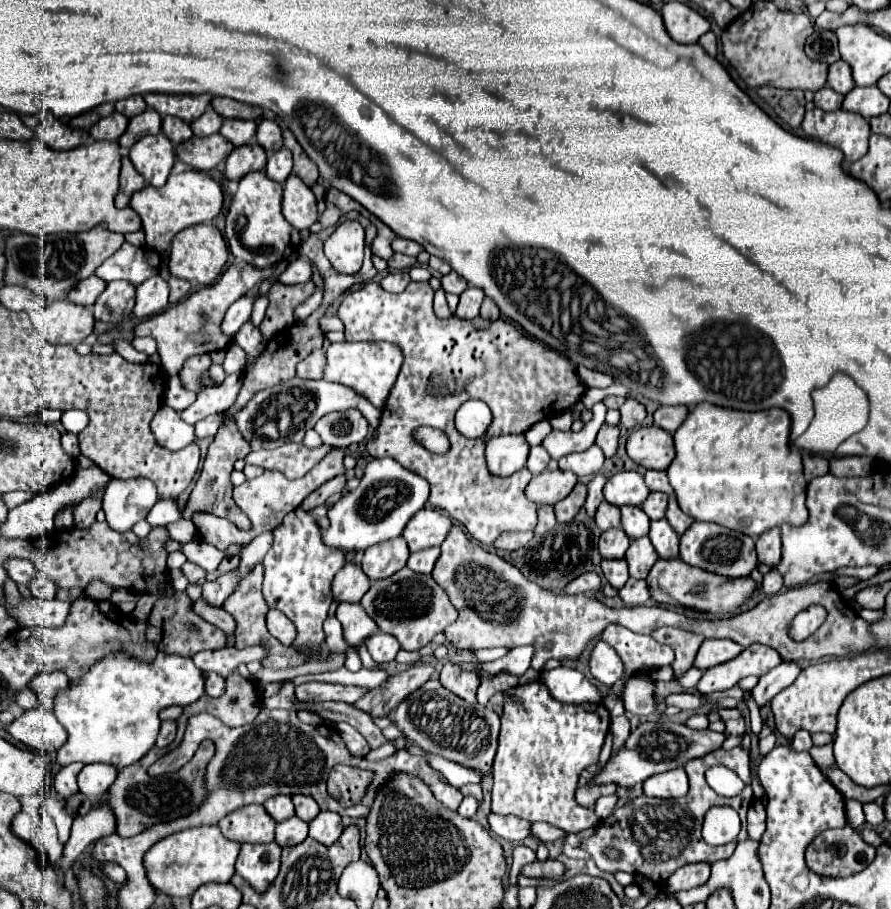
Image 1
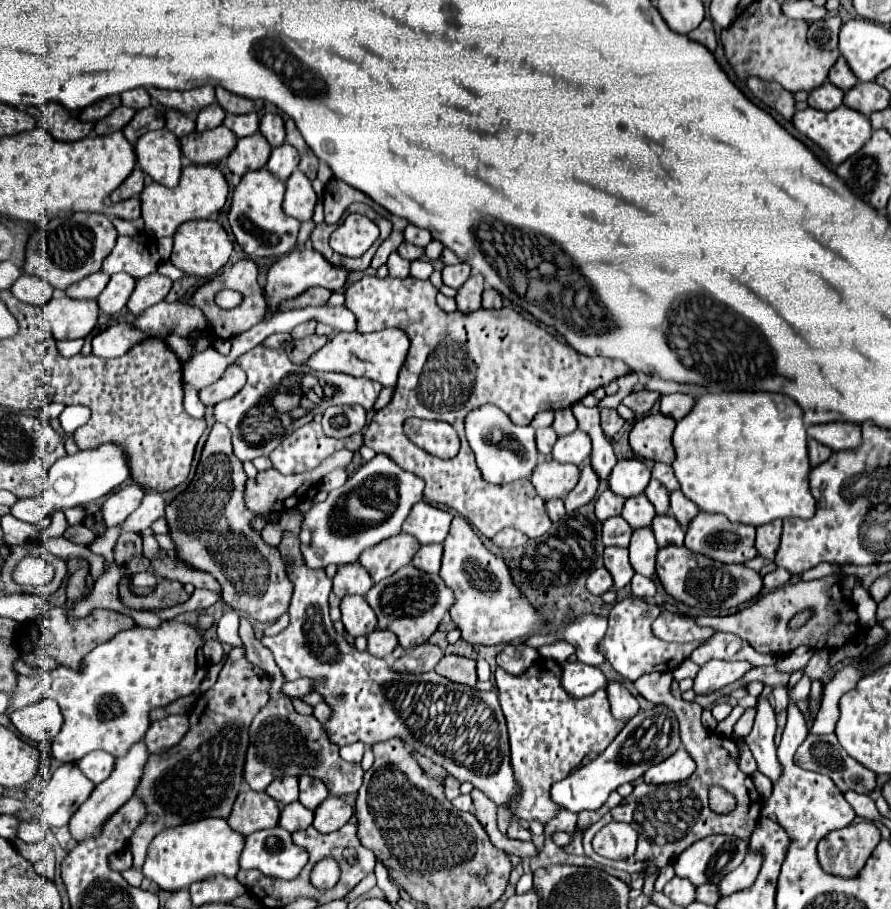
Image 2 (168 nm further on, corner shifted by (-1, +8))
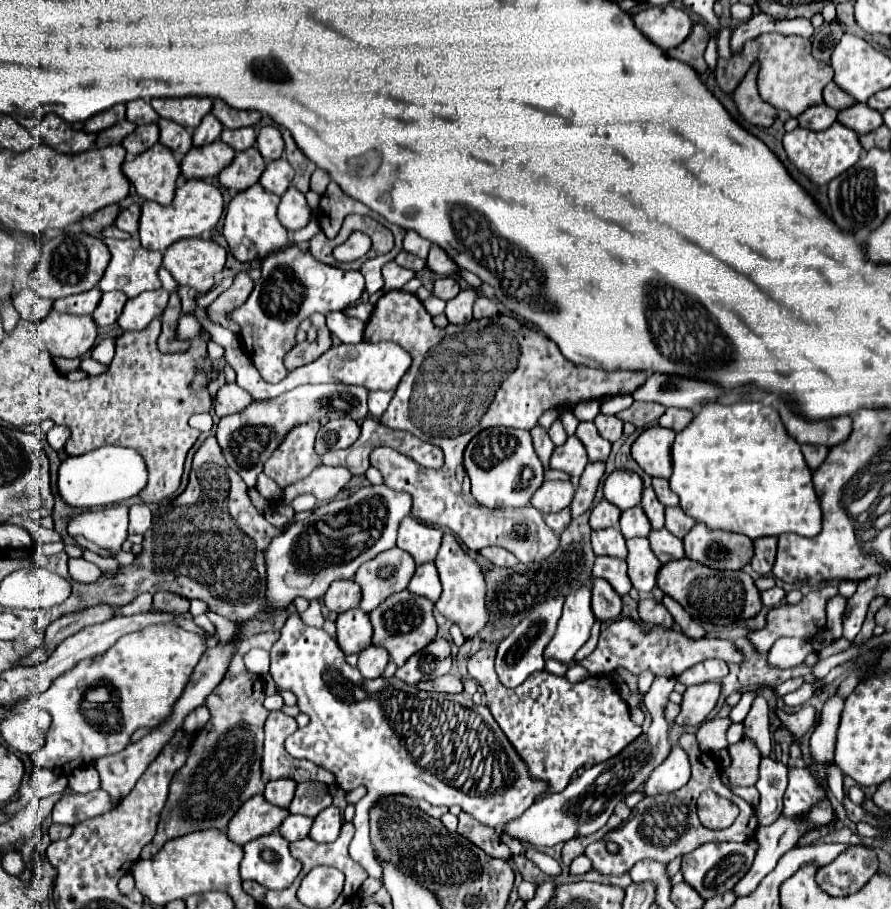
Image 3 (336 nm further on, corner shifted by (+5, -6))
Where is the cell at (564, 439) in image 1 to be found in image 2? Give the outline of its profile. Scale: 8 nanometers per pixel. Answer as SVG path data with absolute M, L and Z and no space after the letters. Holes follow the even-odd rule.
M560 409L560 411L556 411L556 419L552 423L552 429L556 431L558 437L564 437L564 435L576 431L578 423L576 423L576 419L572 415L572 409Z

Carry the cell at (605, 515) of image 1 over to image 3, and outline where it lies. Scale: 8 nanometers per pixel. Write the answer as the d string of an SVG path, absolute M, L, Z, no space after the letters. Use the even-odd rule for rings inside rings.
M602 499L590 513L590 527L592 529L606 529L606 527L618 527L620 521L620 509Z

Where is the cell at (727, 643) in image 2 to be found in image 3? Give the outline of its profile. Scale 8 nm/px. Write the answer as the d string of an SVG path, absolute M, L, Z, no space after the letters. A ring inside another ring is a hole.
M708 659L702 661L690 669L686 669L678 681L684 683L686 687L690 685L700 685L700 683L708 683L708 681L720 681L722 677L728 675L728 665L720 659Z

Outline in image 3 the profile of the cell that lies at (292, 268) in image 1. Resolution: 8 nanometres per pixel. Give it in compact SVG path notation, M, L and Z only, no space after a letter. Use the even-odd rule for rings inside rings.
M290 243L262 261L262 277L252 295L230 317L240 325L242 345L262 379L266 383L278 383L288 375L284 355L296 345L298 325L312 313L340 311L358 303L364 289L364 277L360 271L342 271L318 263L306 249Z

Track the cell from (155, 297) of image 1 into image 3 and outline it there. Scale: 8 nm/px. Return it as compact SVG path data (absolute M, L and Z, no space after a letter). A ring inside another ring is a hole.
M154 289L144 291L142 295L128 299L122 315L118 317L118 325L124 331L142 331L148 327L148 323L162 315L168 303L168 291L166 289Z

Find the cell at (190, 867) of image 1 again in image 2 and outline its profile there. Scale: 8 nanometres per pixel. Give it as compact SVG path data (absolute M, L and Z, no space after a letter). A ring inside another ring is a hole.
M202 819L196 823L178 825L158 833L148 847L148 857L144 861L142 873L150 881L154 881L164 891L178 891L190 887L196 881L202 881L212 875L236 877L238 873L238 857L244 847L244 837L232 831L226 819Z

